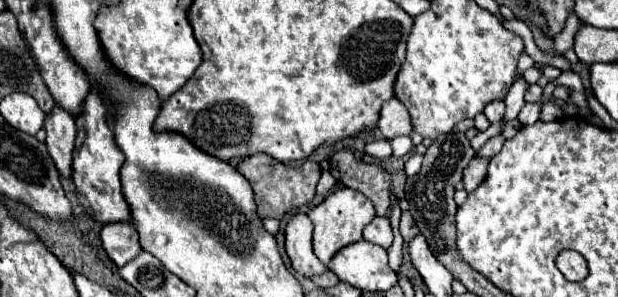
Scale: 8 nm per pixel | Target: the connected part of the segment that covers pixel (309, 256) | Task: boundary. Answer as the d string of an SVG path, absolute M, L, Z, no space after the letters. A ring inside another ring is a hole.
M303 211L295 213L285 227L285 249L291 259L291 267L305 277L321 275L327 271L327 267L315 257L311 249L311 237L313 225L309 217Z

